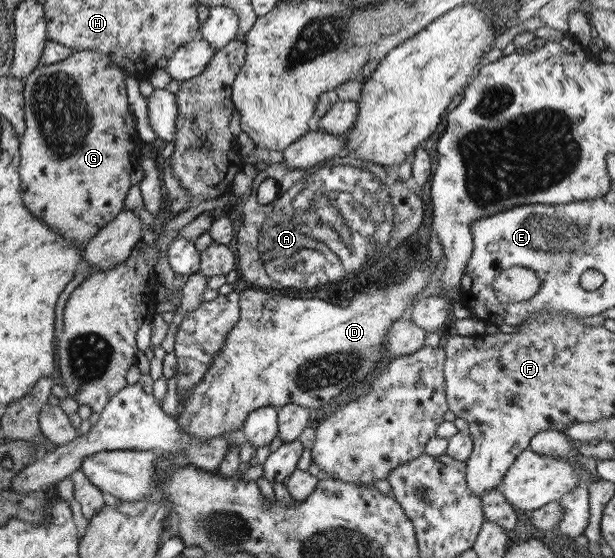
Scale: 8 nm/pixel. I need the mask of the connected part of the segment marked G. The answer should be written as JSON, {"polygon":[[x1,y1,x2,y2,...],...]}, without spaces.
{"polygon":[[80,50,69,52,63,60,56,63,34,68,23,80,25,130,19,137,20,163,18,164,18,175,20,175,20,183,22,183,22,201,24,201,24,207,30,211,30,215,44,221,48,227,54,228,62,239,70,241,76,247,86,246,86,243,101,227,112,221,118,213,124,211,124,198,131,187,129,176,133,171,134,160,142,147,142,141,134,129,134,116,128,108,123,74,123,70,104,53]]}

